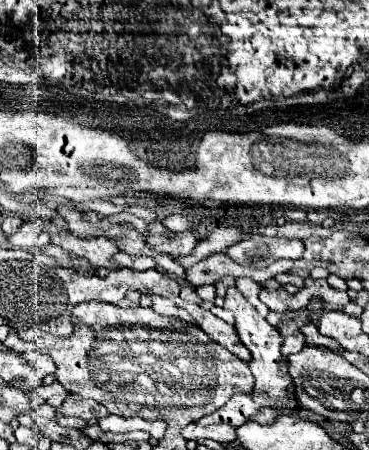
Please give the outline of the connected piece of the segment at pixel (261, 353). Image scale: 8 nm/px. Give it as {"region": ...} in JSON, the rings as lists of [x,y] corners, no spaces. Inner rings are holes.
{"region":[[[228,287],[226,289],[226,295],[224,295],[224,309],[232,311],[234,313],[234,327],[238,331],[238,337],[240,341],[252,351],[252,363],[250,363],[250,371],[256,379],[256,385],[254,385],[254,393],[256,395],[266,395],[268,399],[274,401],[274,409],[280,409],[288,403],[288,387],[292,383],[290,375],[286,375],[284,369],[288,369],[286,361],[282,359],[282,335],[280,331],[270,325],[264,317],[258,315],[258,311],[244,299],[244,295],[236,289],[236,287]],[[284,371],[284,373],[282,373]]]}

